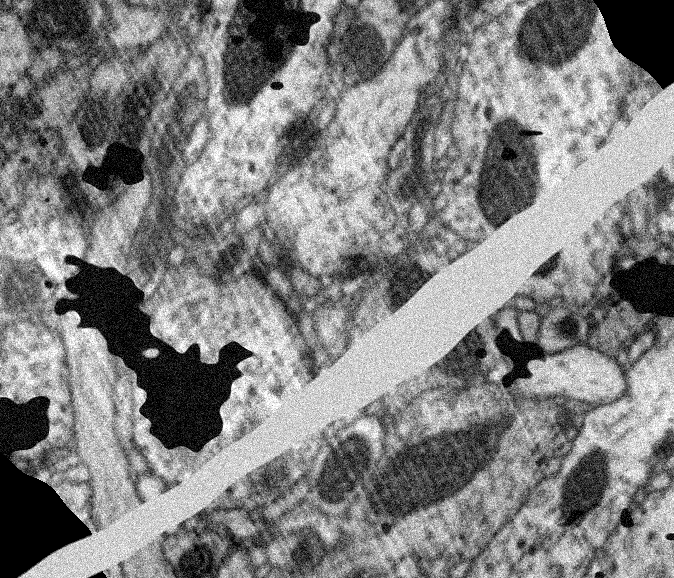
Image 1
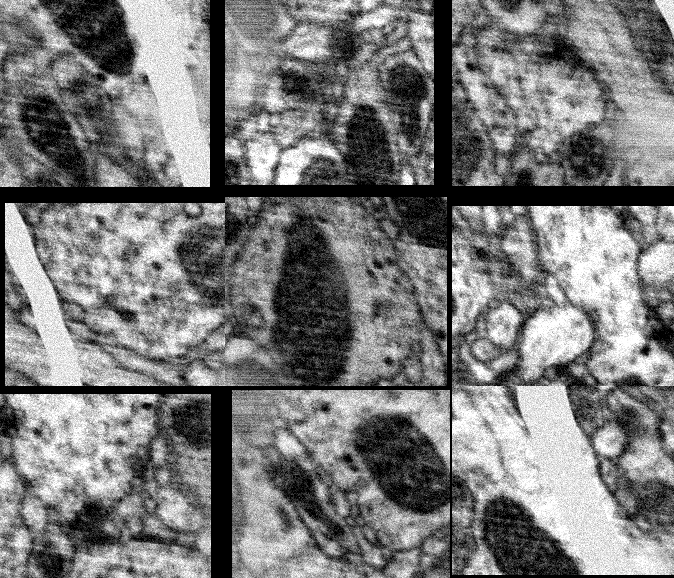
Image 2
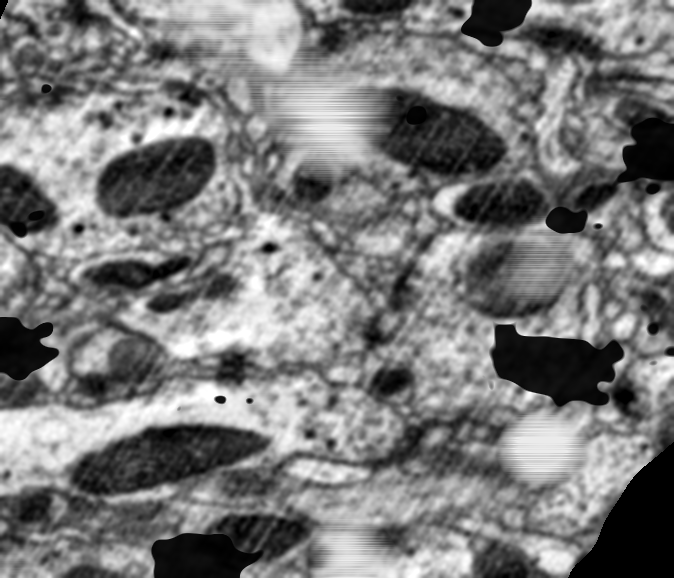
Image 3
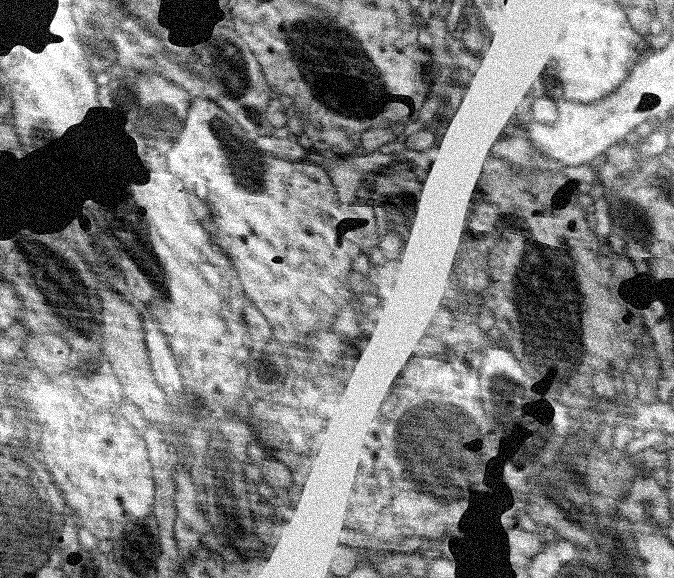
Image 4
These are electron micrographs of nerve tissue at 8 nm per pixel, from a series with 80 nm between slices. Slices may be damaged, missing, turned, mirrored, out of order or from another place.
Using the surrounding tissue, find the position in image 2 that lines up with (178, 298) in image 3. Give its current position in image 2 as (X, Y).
(293, 530)

